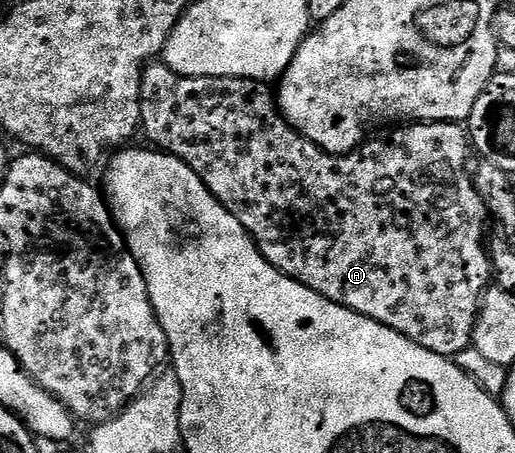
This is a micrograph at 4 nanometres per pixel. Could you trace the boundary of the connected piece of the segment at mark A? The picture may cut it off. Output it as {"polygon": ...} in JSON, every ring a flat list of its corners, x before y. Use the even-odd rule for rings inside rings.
{"polygon":[[151,62,151,63,149,63,149,64,147,64,147,65,146,65,146,67,145,67,145,68,143,68,143,69,142,69,142,85,141,85,141,86,140,86,140,102,141,102,141,103,142,103,142,123,141,123,141,125,140,125,140,128,141,128,141,131,142,131,142,132,143,132,143,133,144,133,144,132,145,132,145,131,146,131,146,136,147,136,147,138,148,138,148,139,150,139,150,140,151,140,151,141,150,141,150,140,147,140,147,141,149,141,149,143,150,143,150,144,151,144,151,145,154,145,154,146,157,146,157,147,158,147,158,148,159,148,159,149,161,149,161,151,163,151,163,152,168,152,168,153,170,153,170,155,171,155,171,156,177,156,177,157,178,157,178,159,179,159,179,160,182,160,182,161,184,161,184,163,186,163,186,164,187,164,187,166,188,166,188,167,189,167,189,168,191,168,191,170,193,170,193,171,194,171,194,173,195,173,195,174,197,174,197,176,198,176,198,177,200,177,200,178,201,178,201,180,202,180,202,181,203,181,203,182,204,182,204,186,208,186,208,190,209,190,209,191,210,191,210,192,211,192,211,194,213,194,213,196,215,196,215,198,216,198,216,199,217,199,217,200,219,200,219,202,220,202,220,203,222,203,222,204,223,204,223,206,224,206,224,207,226,207,226,208,227,208,227,209,228,209,228,211,229,211,229,212,230,212,230,213,231,213,231,214,232,214,232,215,233,215,233,216,234,216,234,217,235,217,235,218,237,218,237,219,238,219,238,221,239,221,239,222,241,222,241,223,242,223,242,225,243,225,243,226,244,226,244,230,248,230,248,234,249,234,249,235,250,235,250,237,251,237,251,238,252,238,252,239,254,239,254,245,255,245,255,246,257,246,257,247,258,247,258,249,260,249,260,251,261,251,261,252,262,252,262,253,263,253,263,254,264,254,264,258,265,258,265,259,266,259,266,260,267,260,267,262,268,262,268,263,270,263,270,264,271,264,271,265,272,265,272,266,276,266,276,270,280,270,280,271,281,271,281,272,283,272,283,273,284,273,284,274,285,274,285,275,286,275,286,276,287,276,287,277,288,277,288,278,292,278,292,279,293,279,293,280,295,280,295,281,296,281,296,282,300,282,300,283,301,283,301,284,303,284,303,285,304,285,304,286,308,286,308,290,316,290,316,291,317,291,317,292,319,292,319,294,321,294,321,295,322,295,322,296,323,296,323,297,324,297,324,298,328,298,328,299,329,299,329,300,331,300,331,301,332,301,332,302,336,302,336,303,337,303,337,304,339,304,339,305,340,305,340,306,344,306,344,307,345,307,345,308,347,308,347,309,348,309,348,310,352,310,352,311,353,311,353,312,355,312,355,313,356,313,356,314,360,314,360,315,361,315,361,316,367,316,367,317,368,317,368,318,372,318,372,319,373,319,373,320,374,320,374,321,375,321,375,322,377,322,377,323,378,323,378,324,383,324,383,325,384,325,384,326,388,326,388,327,389,327,389,328,391,328,391,329,392,329,392,330,396,330,396,331,397,331,397,332,398,332,398,333,400,333,400,335,401,335,401,336,406,336,406,337,407,337,407,338,408,338,408,339,409,339,409,340,411,340,411,341,412,341,412,342,416,342,416,343,417,343,417,344,419,344,419,345,420,345,420,346,421,346,421,348,423,348,423,349,424,349,424,350,432,350,432,354,440,354,440,355,441,355,441,356,445,356,445,357,447,357,447,358,458,358,458,355,460,355,460,354,461,354,461,352,462,352,462,351,464,351,464,350,465,350,465,348,467,348,467,349,469,349,469,348,470,348,470,347,471,347,471,345,473,345,473,343,474,343,474,327,475,327,475,326,476,326,476,322,477,322,477,321,478,321,478,313,479,313,479,312,481,312,481,310,482,310,482,298,483,298,483,296,485,296,485,294,486,294,486,289,487,289,487,288,489,288,489,287,491,287,491,284,492,284,492,269,491,269,491,267,490,267,490,257,489,257,489,255,488,255,488,252,487,252,487,249,486,249,486,248,485,248,485,247,484,247,484,240,483,240,483,244,482,244,482,231,484,231,484,230,485,230,485,228,486,228,486,220,487,220,487,224,488,224,488,213,487,213,487,210,486,210,486,203,485,203,485,202,484,202,484,198,480,198,480,194,479,194,479,193,478,193,478,191,477,191,477,190,476,190,476,186,475,186,475,185,474,185,474,178,473,178,473,175,472,175,472,163,471,163,471,164,470,164,470,156,471,156,471,157,472,157,472,145,471,145,471,143,470,143,470,134,469,134,469,131,467,131,467,129,466,129,466,128,465,128,465,127,463,127,463,125,462,125,462,124,461,124,461,123,458,123,458,122,410,122,410,123,407,123,407,124,406,124,406,125,405,125,405,126,398,126,398,127,395,127,395,128,398,128,398,129,396,129,396,130,395,130,395,132,394,132,394,133,392,133,392,134,391,134,391,136,386,136,386,137,384,137,384,138,383,138,383,140,373,140,373,138,370,138,370,139,367,139,367,140,366,140,366,141,365,141,365,142,363,142,363,143,362,143,362,145,360,145,360,147,358,147,358,148,356,148,356,149,354,149,354,151,352,151,352,152,348,152,348,153,346,153,346,155,344,155,344,156,333,156,333,155,332,155,332,154,331,154,331,152,326,152,326,151,324,151,324,150,323,150,323,148,321,148,321,147,320,147,320,146,316,146,316,142,312,142,312,141,311,141,311,140,309,140,309,139,308,139,308,138,304,138,304,137,303,137,303,136,302,136,302,135,300,135,300,133,299,133,299,132,297,132,297,131,296,131,296,130,295,130,295,128,291,128,291,127,290,127,290,123,288,123,288,121,286,121,286,119,285,119,285,118,284,118,284,117,283,117,283,116,282,116,282,109,281,109,281,108,279,108,279,107,278,107,278,102,277,102,277,99,276,99,276,92,275,92,275,89,274,89,274,88,273,88,273,87,271,87,271,85,270,85,270,84,269,84,269,83,266,83,266,82,263,82,263,81,260,81,260,80,249,80,249,79,248,79,248,78,244,78,244,77,243,77,243,76,181,76,181,75,180,75,180,74,179,74,179,73,178,73,178,72,173,72,173,71,172,71,172,70,171,70,171,68,169,68,169,66,167,66,167,65,166,65,166,63,165,63,165,62]]}

